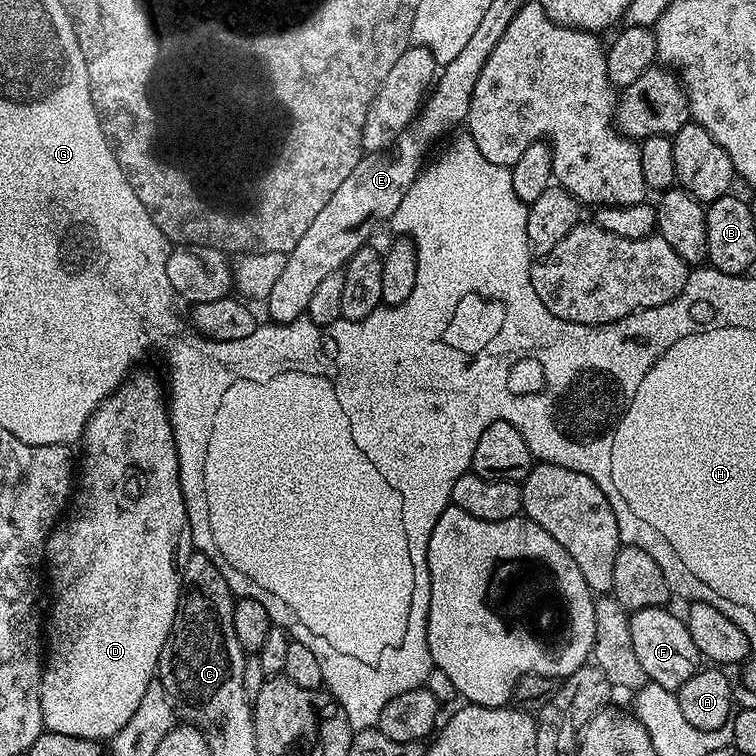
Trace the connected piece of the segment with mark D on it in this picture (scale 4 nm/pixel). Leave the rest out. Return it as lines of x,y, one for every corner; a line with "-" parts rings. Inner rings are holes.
136,370
128,376
119,388
116,388
94,410
84,427
82,445
84,457
78,460
78,483
74,488
74,507
70,515
59,526
53,528
44,546
46,557
46,580
52,583
52,609
46,612
46,659
40,673
40,709
47,731
63,736
73,736
79,740
107,741
118,734
126,722
138,710
146,686
154,683
160,666
162,646
174,626
174,614
180,601
180,583
184,580
184,567
188,557
193,555
192,531
188,525
188,511
184,505
184,495
180,485
180,463
176,453
176,435
172,433
170,408
166,396
156,389
156,380
148,372

